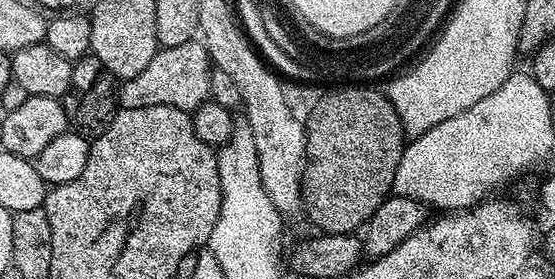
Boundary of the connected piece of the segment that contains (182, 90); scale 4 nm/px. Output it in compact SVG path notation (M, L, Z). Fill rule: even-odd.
M196 38L181 46L160 48L153 62L133 78L122 81L117 88L119 108L137 106L173 106L177 110L191 114L206 103L211 96L211 56L202 39Z

